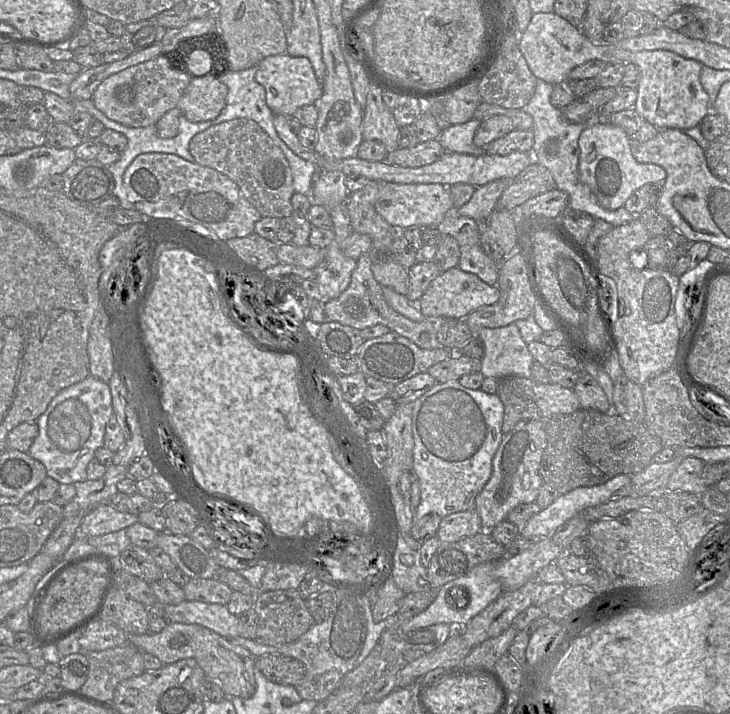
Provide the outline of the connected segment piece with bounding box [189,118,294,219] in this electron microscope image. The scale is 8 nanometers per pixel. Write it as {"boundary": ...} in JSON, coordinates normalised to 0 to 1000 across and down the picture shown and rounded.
{"boundary":[[[322,165],[292,175],[262,195],[259,211],[270,230],[290,235],[322,255],[358,304],[384,307],[401,301],[399,276],[403,265],[396,228],[349,169]]]}

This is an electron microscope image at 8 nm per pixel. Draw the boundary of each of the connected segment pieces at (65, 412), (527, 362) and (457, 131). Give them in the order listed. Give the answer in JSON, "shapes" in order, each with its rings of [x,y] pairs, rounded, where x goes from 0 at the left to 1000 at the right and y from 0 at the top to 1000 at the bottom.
{"shapes":[[[[122,525],[88,543],[70,560],[48,591],[52,609],[37,634],[56,647],[64,667],[81,678],[118,674],[119,651],[129,641],[130,632],[141,625],[145,594],[155,580],[149,539]]],[[[705,452],[685,459],[660,459],[648,471],[655,472],[663,485],[663,496],[658,504],[658,522],[663,529],[681,532],[692,527],[710,527],[726,531],[732,503]]],[[[649,165],[634,174],[615,175],[604,183],[599,196],[610,213],[662,217],[664,216],[663,209],[651,204],[648,199],[656,175],[658,169]]]]}

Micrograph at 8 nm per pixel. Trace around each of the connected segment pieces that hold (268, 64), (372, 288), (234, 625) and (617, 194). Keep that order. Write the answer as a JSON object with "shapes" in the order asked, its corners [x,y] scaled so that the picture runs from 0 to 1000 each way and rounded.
{"shapes":[[[[393,74],[367,78],[353,88],[349,112],[363,125],[366,148],[375,160],[400,162],[408,151],[430,146],[441,133],[440,115],[418,80],[400,80]]],[[[510,353],[495,357],[488,364],[488,374],[482,381],[481,392],[474,403],[462,417],[445,422],[445,450],[459,450],[486,461],[496,462],[515,454],[532,458],[536,464],[560,475],[573,486],[579,489],[599,489],[605,483],[599,475],[600,452],[595,448],[566,450],[542,437],[527,420],[521,399],[511,387],[510,370],[512,357]]],[[[253,839],[245,846],[226,847],[223,849],[223,854],[232,871],[271,874],[308,894],[322,894],[327,891],[326,863],[318,860],[312,854],[311,847]]],[[[818,169],[805,174],[793,190],[792,209],[793,249],[832,294],[853,290],[864,272],[881,259],[907,258],[912,251],[912,239],[905,232],[871,225],[863,195],[849,178]]]]}

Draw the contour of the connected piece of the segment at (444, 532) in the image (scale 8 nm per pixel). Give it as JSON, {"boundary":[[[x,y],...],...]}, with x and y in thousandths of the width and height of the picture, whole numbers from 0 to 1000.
{"boundary":[[[651,713],[625,717],[604,725],[597,751],[604,761],[619,761],[660,744],[660,731]]]}

